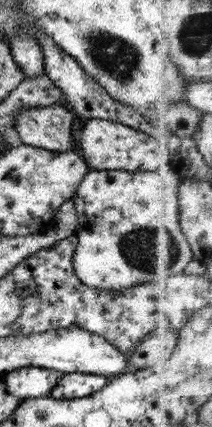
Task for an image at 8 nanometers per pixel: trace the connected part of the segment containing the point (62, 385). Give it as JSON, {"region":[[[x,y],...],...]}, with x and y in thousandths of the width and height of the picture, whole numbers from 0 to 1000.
{"region":[[[292,874],[222,927],[269,934],[344,934],[429,927],[509,897],[519,885],[458,876]]]}

